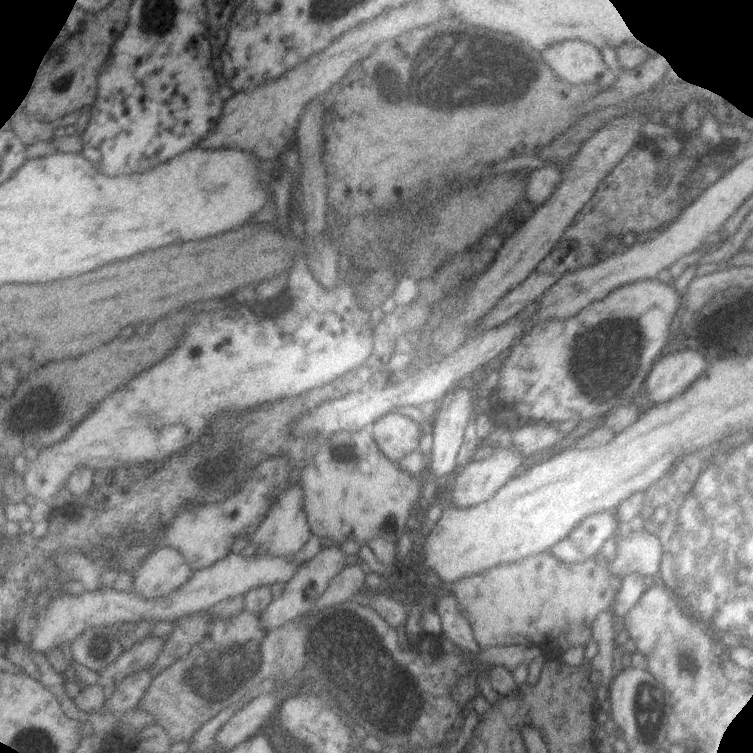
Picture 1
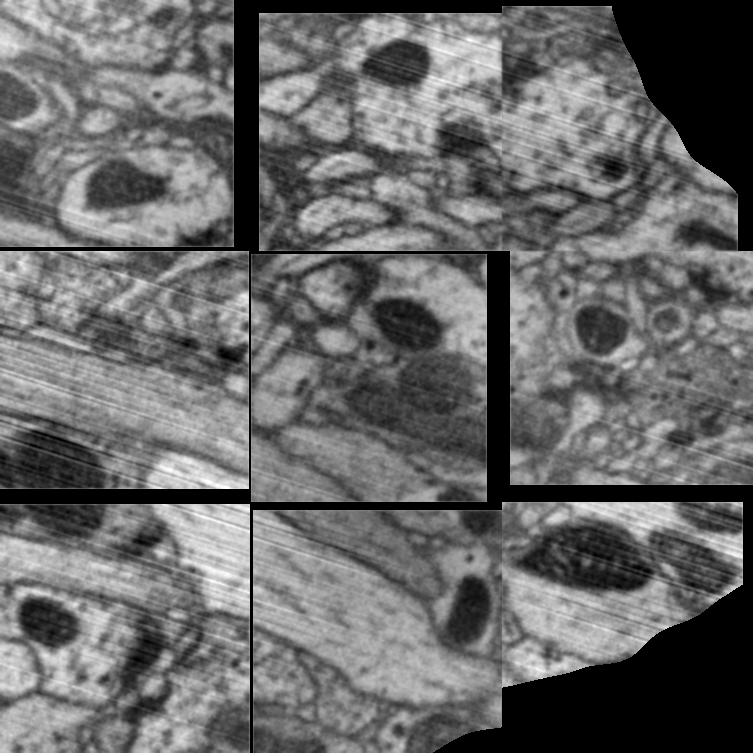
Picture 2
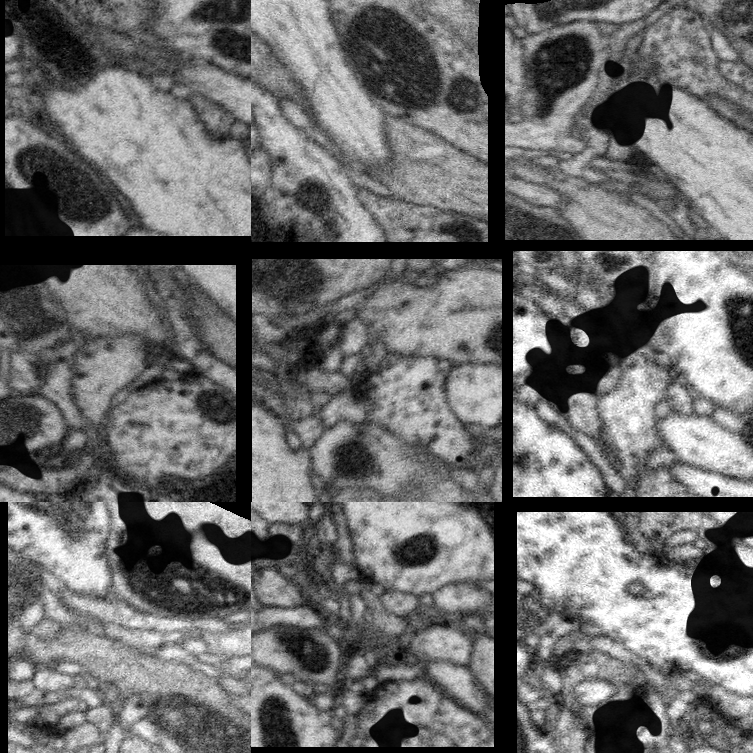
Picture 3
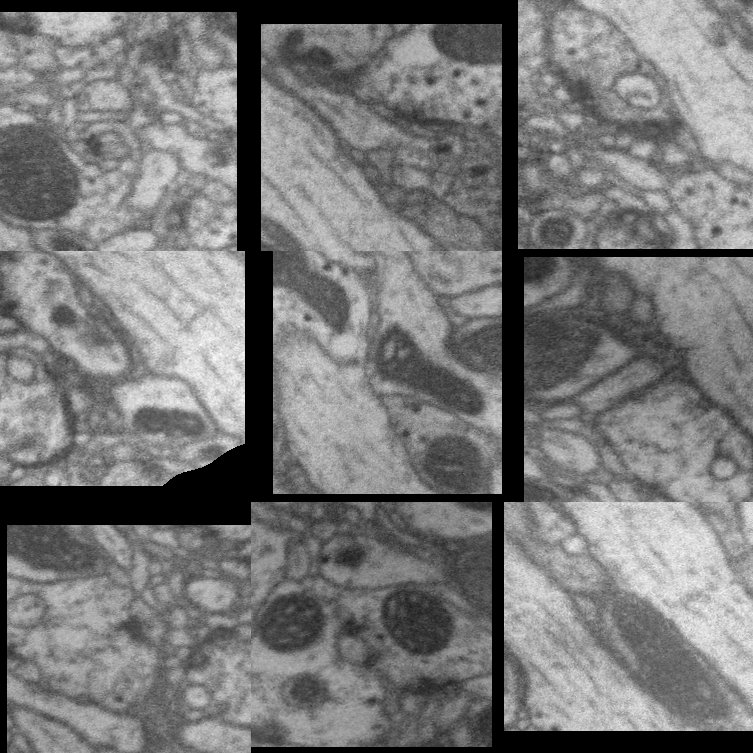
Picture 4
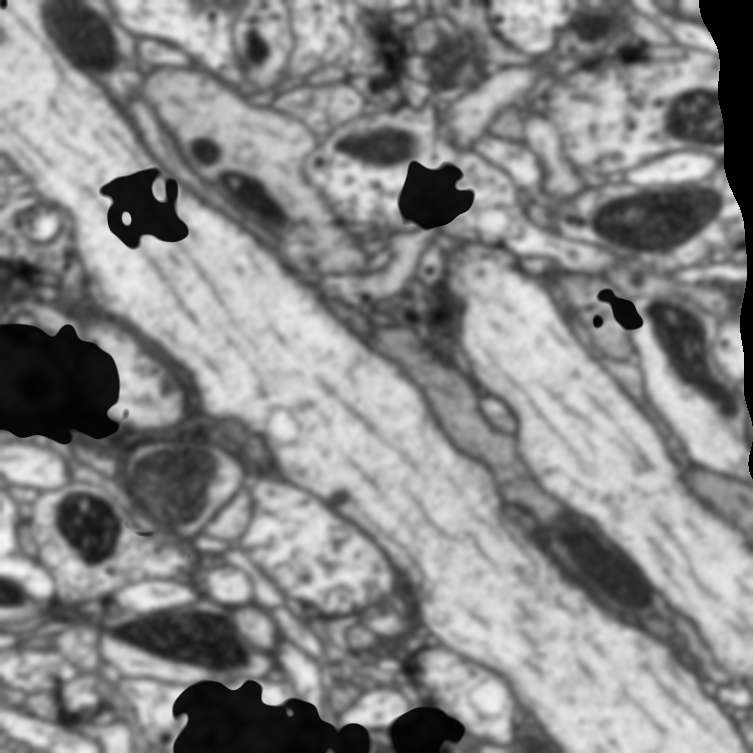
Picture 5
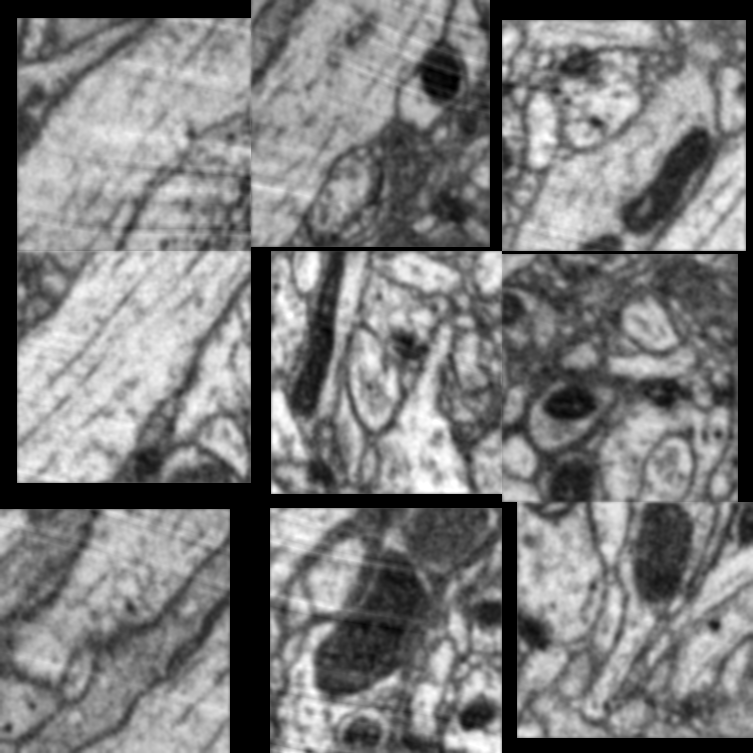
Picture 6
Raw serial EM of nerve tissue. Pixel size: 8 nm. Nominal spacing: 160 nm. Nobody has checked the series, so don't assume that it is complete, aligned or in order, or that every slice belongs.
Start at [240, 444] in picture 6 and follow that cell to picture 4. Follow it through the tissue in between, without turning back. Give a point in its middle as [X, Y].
[638, 374]

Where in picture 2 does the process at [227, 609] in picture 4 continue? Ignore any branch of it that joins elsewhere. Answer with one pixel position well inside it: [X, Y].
[100, 119]

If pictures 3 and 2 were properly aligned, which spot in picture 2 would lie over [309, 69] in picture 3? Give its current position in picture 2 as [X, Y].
[122, 417]

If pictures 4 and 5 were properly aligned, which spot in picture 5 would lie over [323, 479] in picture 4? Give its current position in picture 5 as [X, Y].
[474, 357]

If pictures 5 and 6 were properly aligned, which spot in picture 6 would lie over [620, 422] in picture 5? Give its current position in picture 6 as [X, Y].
[74, 566]

